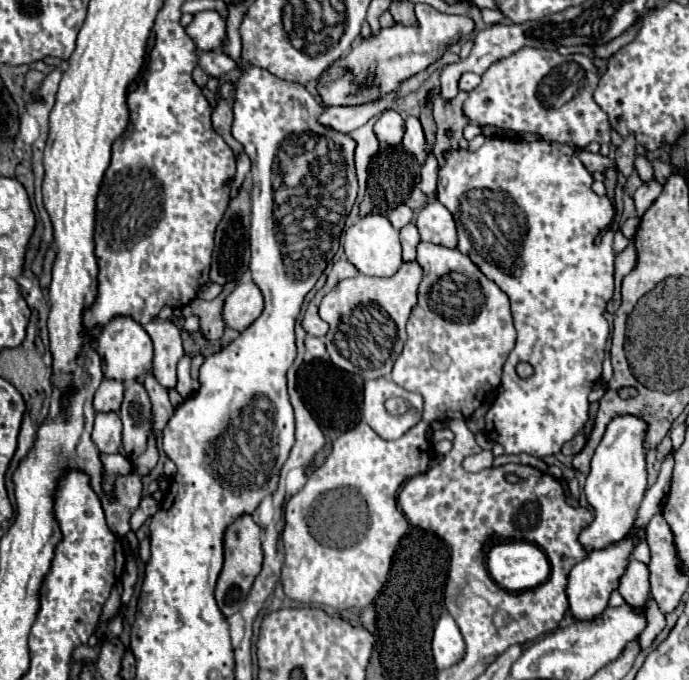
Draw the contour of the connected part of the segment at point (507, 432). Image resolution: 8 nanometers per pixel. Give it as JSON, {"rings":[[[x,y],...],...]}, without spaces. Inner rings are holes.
{"rings":[[[486,138],[486,142],[476,152],[468,152],[468,150],[448,152],[446,166],[440,170],[440,176],[438,176],[438,200],[456,216],[454,220],[458,226],[458,250],[462,254],[468,254],[470,260],[482,270],[482,274],[486,274],[490,280],[494,280],[502,292],[506,292],[506,296],[510,298],[510,304],[512,304],[512,318],[514,318],[514,328],[518,332],[518,340],[504,364],[502,384],[500,384],[504,392],[496,398],[496,402],[492,404],[492,408],[486,414],[486,436],[492,442],[502,444],[506,454],[526,452],[536,458],[546,458],[546,456],[558,454],[562,444],[572,440],[584,428],[584,424],[588,420],[588,394],[592,392],[596,380],[602,374],[604,348],[606,348],[606,340],[610,334],[608,320],[604,318],[604,308],[606,308],[606,302],[614,294],[614,254],[612,252],[608,256],[598,254],[598,248],[596,248],[596,238],[598,238],[600,230],[608,228],[614,218],[614,206],[606,196],[598,196],[592,192],[592,182],[594,182],[592,174],[584,168],[584,164],[578,158],[578,150],[570,144],[546,142],[546,140],[534,140],[534,142],[518,140],[516,142],[516,140],[502,140],[502,138]],[[484,218],[492,218],[494,224],[478,224],[478,220],[484,220]],[[518,362],[532,364],[534,374],[528,380],[522,380],[516,376],[514,370],[516,370]]]}

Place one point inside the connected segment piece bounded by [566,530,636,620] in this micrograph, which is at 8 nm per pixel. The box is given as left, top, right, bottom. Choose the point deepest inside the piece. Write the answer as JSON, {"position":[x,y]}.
{"position":[592,581]}

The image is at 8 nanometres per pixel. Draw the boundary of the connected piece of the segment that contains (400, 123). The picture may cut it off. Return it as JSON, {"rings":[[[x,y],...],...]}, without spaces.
{"rings":[[[386,110],[374,126],[374,132],[380,140],[382,146],[394,146],[402,142],[402,134],[404,134],[404,120],[396,110]]]}

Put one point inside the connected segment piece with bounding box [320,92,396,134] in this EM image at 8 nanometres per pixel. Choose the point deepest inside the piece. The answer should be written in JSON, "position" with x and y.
{"position":[344,119]}

